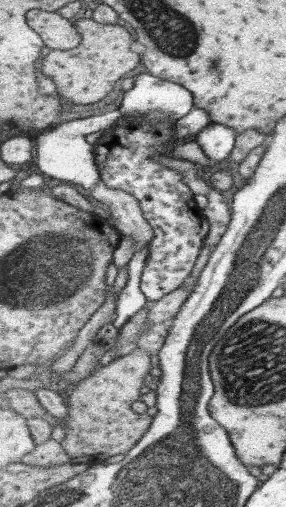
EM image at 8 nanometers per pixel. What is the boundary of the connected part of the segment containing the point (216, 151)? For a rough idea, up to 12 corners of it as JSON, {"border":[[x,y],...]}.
{"border":[[211,123],[195,140],[209,158],[230,158],[237,135]]}

